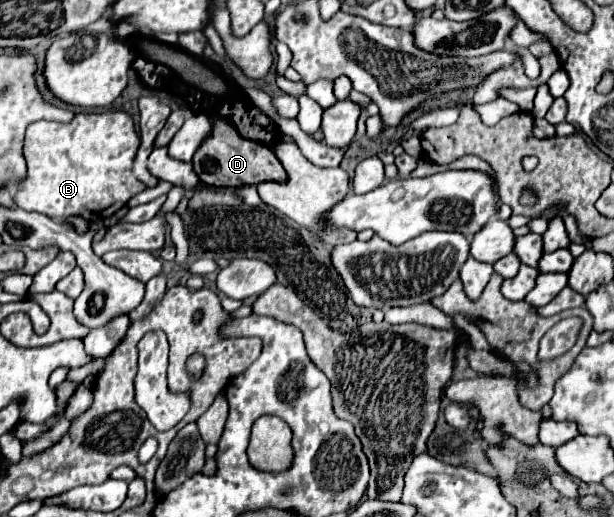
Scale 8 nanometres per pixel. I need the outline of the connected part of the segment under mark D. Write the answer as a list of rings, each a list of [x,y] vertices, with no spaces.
[[[224,120],[214,122],[212,136],[198,148],[192,162],[200,182],[216,188],[244,188],[258,186],[262,182],[286,182],[286,170],[282,168],[276,154],[268,146],[260,146],[258,142],[242,138],[238,130],[234,130],[234,126]]]

